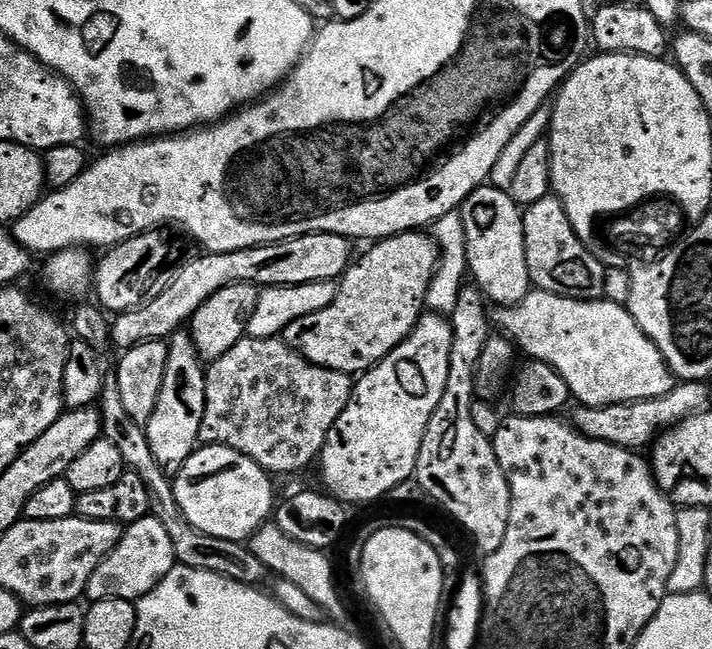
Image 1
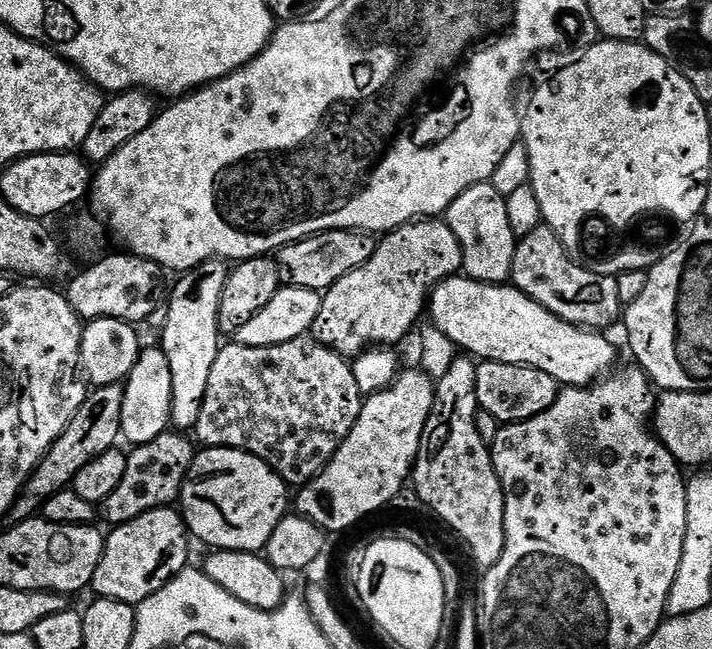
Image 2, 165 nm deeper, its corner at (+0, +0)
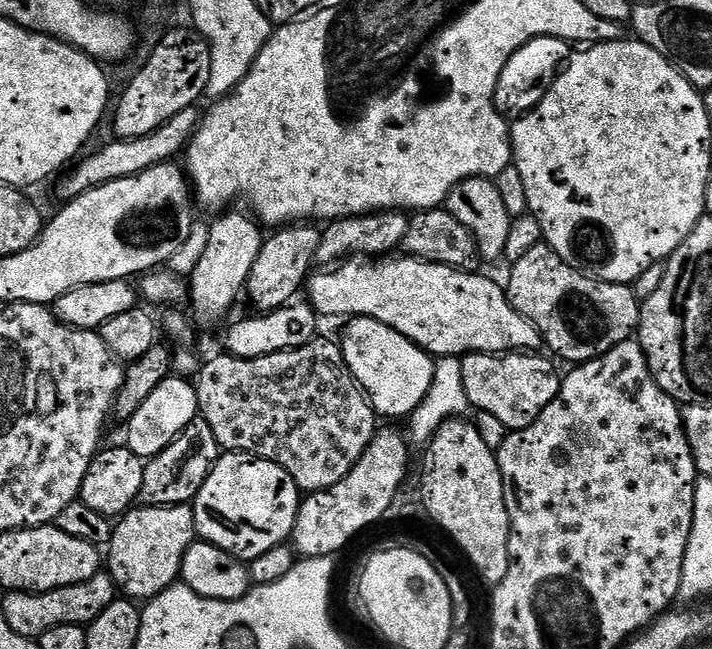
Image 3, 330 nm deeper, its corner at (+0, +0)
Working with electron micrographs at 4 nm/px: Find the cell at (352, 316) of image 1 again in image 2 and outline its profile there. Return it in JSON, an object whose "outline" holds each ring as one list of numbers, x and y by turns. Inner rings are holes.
{"outline":[[421,218,413,220,411,224,404,224,401,228,387,233,377,243,374,254,365,264,338,278,338,282,334,282,334,286,330,286,328,291,323,293,311,335,319,344,345,358,355,358,377,346,396,346,399,340,407,338,412,327,415,329,421,323,420,315,423,312,425,315,432,291,443,280,457,275,463,267,462,246,454,230,450,230,450,226,443,219]]}

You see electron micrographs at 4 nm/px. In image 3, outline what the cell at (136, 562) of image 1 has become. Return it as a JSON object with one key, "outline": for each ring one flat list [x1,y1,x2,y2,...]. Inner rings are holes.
{"outline":[[179,504,165,508,136,506,115,521,112,539,106,545,106,570,111,574,117,589,127,599,133,602,147,602,180,580,182,558,188,547,197,543,197,540,196,519,189,505]]}

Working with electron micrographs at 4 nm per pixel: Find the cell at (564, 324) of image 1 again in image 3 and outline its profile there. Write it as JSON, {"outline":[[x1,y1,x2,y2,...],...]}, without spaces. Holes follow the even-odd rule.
{"outline":[[349,258,331,270,317,271,307,281,307,299,321,317,374,318,413,340,433,358,463,358,470,352,503,354,541,347,540,329,514,310,501,285,499,288,494,281,476,276,480,274,472,270,448,268,415,258,392,259,396,258,379,262]]}

